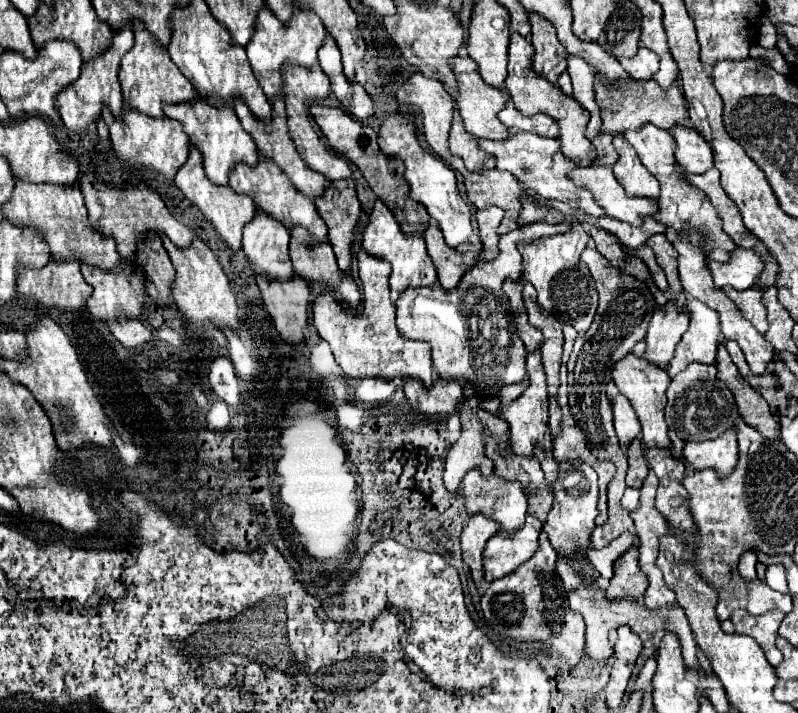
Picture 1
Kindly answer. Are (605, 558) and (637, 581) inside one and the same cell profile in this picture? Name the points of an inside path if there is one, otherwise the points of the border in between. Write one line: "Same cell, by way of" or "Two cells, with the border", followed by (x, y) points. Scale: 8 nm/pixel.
Two cells, with the border (607, 582), (610, 582), (611, 578), (614, 576), (615, 562), (625, 552), (627, 552), (627, 550), (630, 550), (631, 546), (638, 544)

